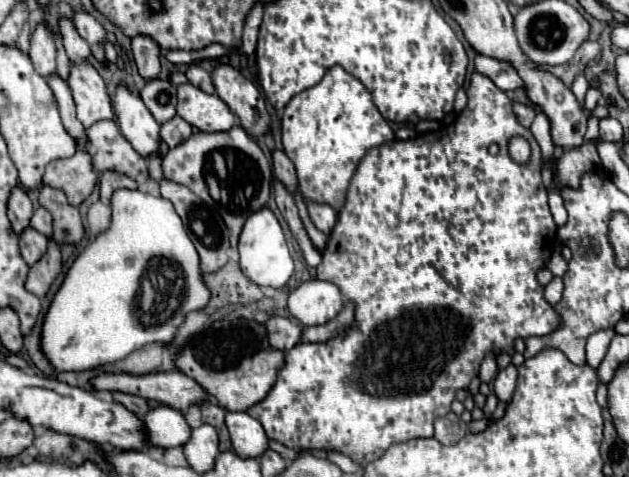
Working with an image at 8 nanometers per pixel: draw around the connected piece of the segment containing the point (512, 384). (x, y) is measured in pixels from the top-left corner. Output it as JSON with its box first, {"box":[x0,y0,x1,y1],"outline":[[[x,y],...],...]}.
{"box":[493,365,517,401],"outline":[[[509,365],[505,369],[501,369],[493,381],[493,393],[497,395],[499,401],[511,401],[513,391],[517,387],[517,367]]]}

